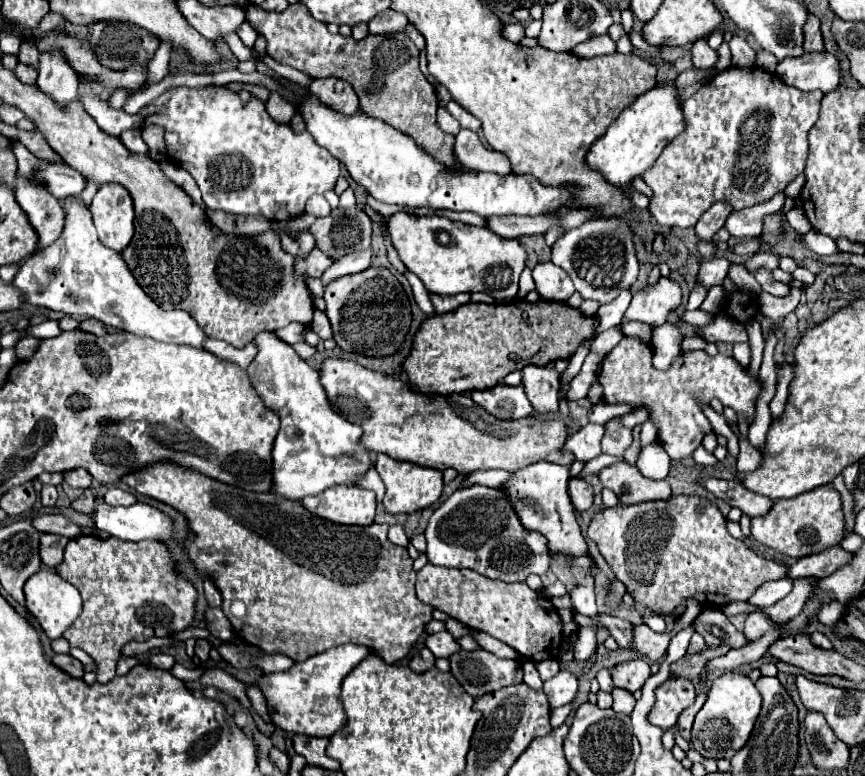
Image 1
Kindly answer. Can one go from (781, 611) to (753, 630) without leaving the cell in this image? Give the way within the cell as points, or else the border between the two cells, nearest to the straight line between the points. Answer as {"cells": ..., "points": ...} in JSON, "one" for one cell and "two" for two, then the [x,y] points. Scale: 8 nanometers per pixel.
{"cells":"two","points":[[764,610],[765,613],[769,616],[769,619],[772,619],[772,622],[775,622],[779,627]]}

